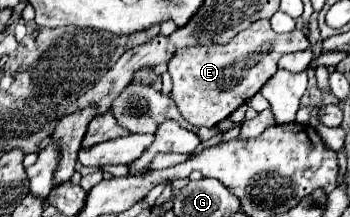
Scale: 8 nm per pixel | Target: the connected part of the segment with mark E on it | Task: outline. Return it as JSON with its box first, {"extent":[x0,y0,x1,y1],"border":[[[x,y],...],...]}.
{"extent":[169,20,309,128],"border":[[[257,20],[225,46],[211,44],[179,48],[169,60],[169,74],[173,78],[173,100],[177,102],[177,108],[187,122],[211,128],[261,90],[261,86],[277,72],[277,62],[283,54],[299,52],[307,46],[309,40],[301,30],[277,34],[271,28],[269,20]]]}

